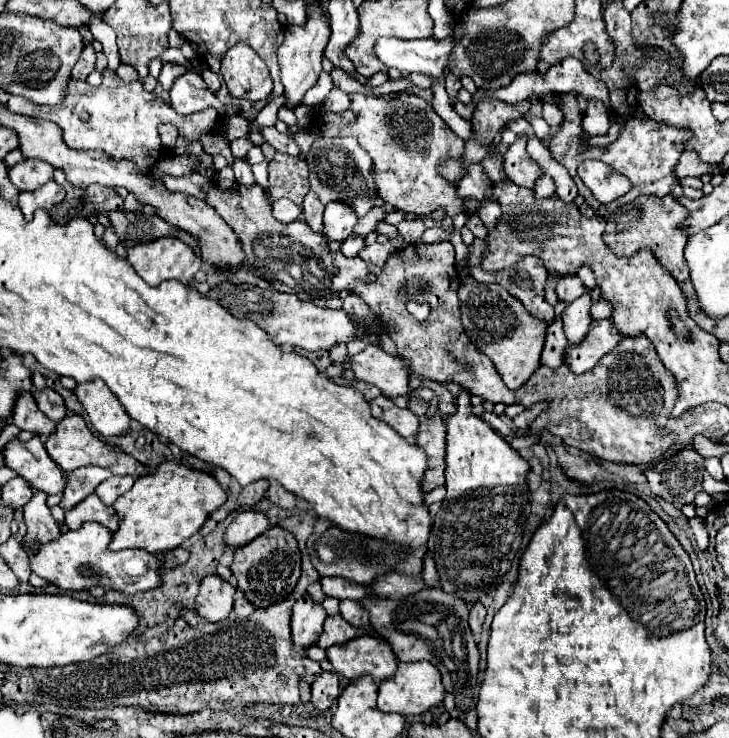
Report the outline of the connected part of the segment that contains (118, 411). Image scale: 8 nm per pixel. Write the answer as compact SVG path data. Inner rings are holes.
M103 380L79 384L75 394L87 410L93 428L101 436L123 436L131 430L131 418L127 416L127 410L119 406L119 400L113 396L107 384L103 384Z

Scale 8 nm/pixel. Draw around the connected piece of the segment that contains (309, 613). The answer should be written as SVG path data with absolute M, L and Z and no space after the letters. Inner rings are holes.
M303 596L293 604L291 612L291 636L293 644L297 648L313 646L319 634L323 632L323 622L327 618L327 612L321 604L315 604L311 596Z

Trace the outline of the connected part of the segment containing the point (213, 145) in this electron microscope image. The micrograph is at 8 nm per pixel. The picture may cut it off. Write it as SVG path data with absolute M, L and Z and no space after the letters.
M203 134L199 142L209 154L221 154L225 156L228 164L233 164L233 154L229 150L230 141L227 138L218 134Z

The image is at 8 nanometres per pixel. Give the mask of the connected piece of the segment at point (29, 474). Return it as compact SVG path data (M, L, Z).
M7 442L3 448L3 464L25 478L33 488L47 494L61 494L65 488L63 470L49 458L43 442Z

